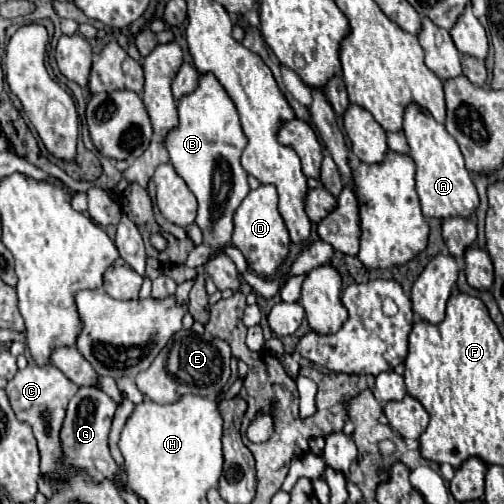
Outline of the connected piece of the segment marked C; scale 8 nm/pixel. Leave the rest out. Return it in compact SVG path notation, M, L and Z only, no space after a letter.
M27 365L23 371L19 371L5 387L9 403L17 415L19 421L31 425L33 435L39 445L41 453L41 469L51 471L51 463L55 463L55 455L59 455L59 429L65 417L65 409L69 399L77 393L79 387L71 383L57 367L37 367Z

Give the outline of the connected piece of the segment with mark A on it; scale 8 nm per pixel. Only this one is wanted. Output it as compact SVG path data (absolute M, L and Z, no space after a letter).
M409 105L405 111L403 131L405 131L407 143L411 147L413 161L417 165L415 181L417 181L417 193L421 199L423 215L437 217L437 219L449 219L449 217L471 219L479 207L479 195L477 195L477 189L473 185L469 171L465 169L463 155L461 155L455 139L447 133L445 125L437 123L421 107Z

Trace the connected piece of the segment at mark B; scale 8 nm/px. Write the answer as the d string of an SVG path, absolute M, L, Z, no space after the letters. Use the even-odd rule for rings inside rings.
M211 71L199 73L197 89L183 95L177 101L177 109L179 125L167 133L165 147L175 171L183 177L199 201L195 223L203 229L203 243L211 247L211 255L217 255L221 245L231 243L233 213L249 195L247 173L241 167L241 153L247 145L247 137L241 129L235 103Z

